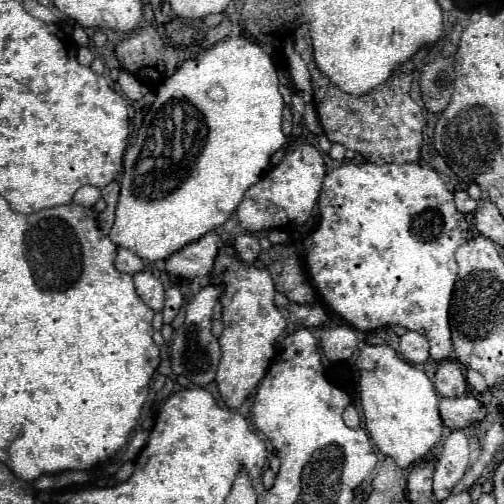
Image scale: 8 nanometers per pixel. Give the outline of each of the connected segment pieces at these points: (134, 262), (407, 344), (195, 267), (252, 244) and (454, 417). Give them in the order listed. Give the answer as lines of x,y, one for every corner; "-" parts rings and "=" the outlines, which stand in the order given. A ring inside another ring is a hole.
118,248
118,258
116,258
116,270
126,272
126,274
134,274
138,270
144,268
144,262
140,256
136,256
132,250
128,248
=
406,332
400,338
398,352
408,362
418,362
418,364
430,358
428,340
424,334
418,334
418,332
=
206,232
200,236
200,240
192,240
184,244
184,248
178,248
164,260
164,268
172,276
184,276
184,278
196,278
196,276
208,276
212,270
212,262
218,250
218,236
214,232
=
254,232
238,234
234,238
234,246
236,246
236,250
238,250
238,254
244,262
254,262
256,256
260,254
260,250
262,250
262,246
258,242
258,236
=
456,396
456,398
442,398
438,412
442,418
442,426
452,430
452,428
468,426
484,410
482,410
482,404
472,396

